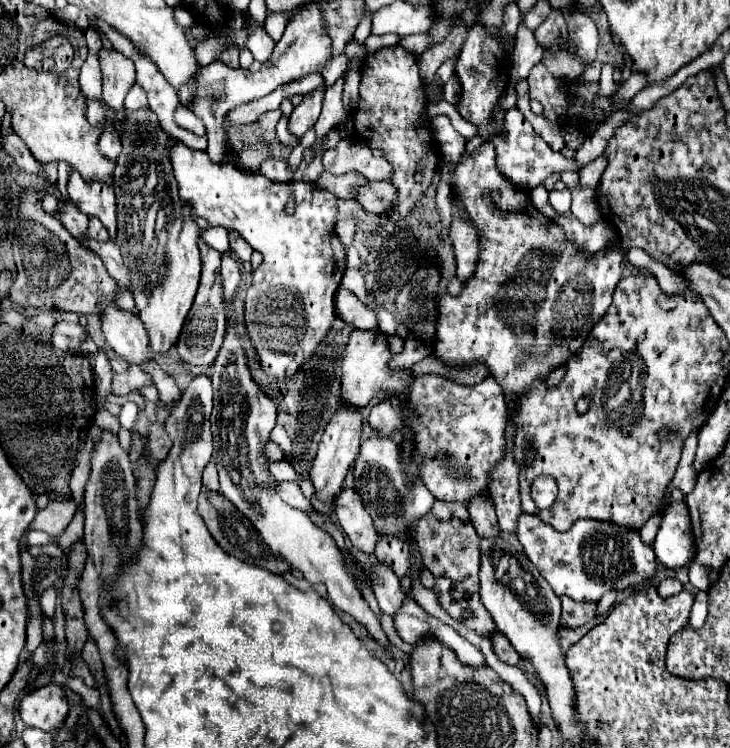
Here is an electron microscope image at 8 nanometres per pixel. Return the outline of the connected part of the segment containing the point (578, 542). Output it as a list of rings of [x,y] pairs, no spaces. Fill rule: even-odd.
[[[521,514],[517,538],[555,594],[571,596],[573,600],[599,600],[611,588],[623,590],[627,586],[647,582],[655,574],[657,566],[653,548],[641,542],[639,532],[617,528],[609,522],[577,520],[571,530],[557,532],[537,516]]]

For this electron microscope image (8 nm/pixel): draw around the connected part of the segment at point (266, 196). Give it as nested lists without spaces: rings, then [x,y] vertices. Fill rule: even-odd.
[[[177,142],[171,152],[173,174],[179,182],[179,194],[185,202],[193,206],[197,216],[209,220],[211,226],[225,226],[237,230],[251,248],[263,254],[263,264],[253,272],[253,284],[247,290],[245,298],[245,322],[247,334],[257,348],[263,368],[269,376],[277,378],[279,374],[293,374],[305,358],[309,358],[315,346],[325,338],[325,332],[331,328],[335,318],[335,294],[341,286],[345,272],[345,248],[335,234],[337,224],[337,202],[329,190],[319,188],[309,182],[273,182],[263,174],[243,174],[233,164],[215,164],[205,152],[187,148],[183,142]],[[295,202],[295,214],[287,214],[287,204]]]

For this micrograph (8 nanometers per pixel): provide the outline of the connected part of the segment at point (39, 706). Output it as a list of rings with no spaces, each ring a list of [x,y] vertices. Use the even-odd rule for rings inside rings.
[[[55,682],[33,690],[21,700],[19,714],[21,720],[31,728],[41,728],[45,732],[61,728],[69,714],[65,690]]]

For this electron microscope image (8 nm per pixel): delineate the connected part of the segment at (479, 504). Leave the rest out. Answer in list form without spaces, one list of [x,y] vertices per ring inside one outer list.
[[[477,496],[475,500],[469,502],[467,508],[469,508],[471,522],[481,538],[497,540],[497,536],[501,536],[501,528],[497,524],[497,514],[489,500],[485,500],[485,498],[481,500],[481,496]]]

